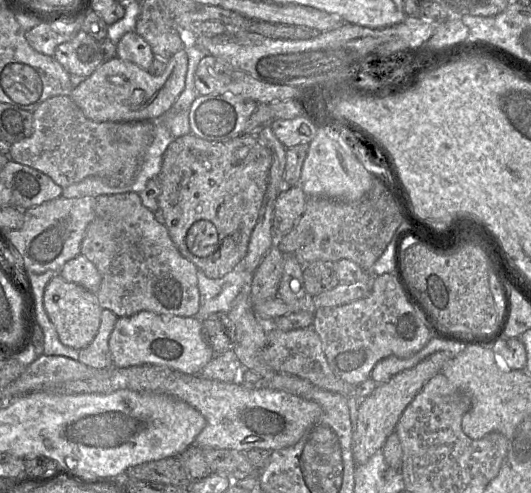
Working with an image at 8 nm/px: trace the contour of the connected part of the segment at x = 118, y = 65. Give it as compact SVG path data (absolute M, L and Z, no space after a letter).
M183 48L167 61L163 74L154 76L128 61L114 58L75 86L70 98L90 120L96 122L140 122L158 120L173 106L185 87L188 56Z

